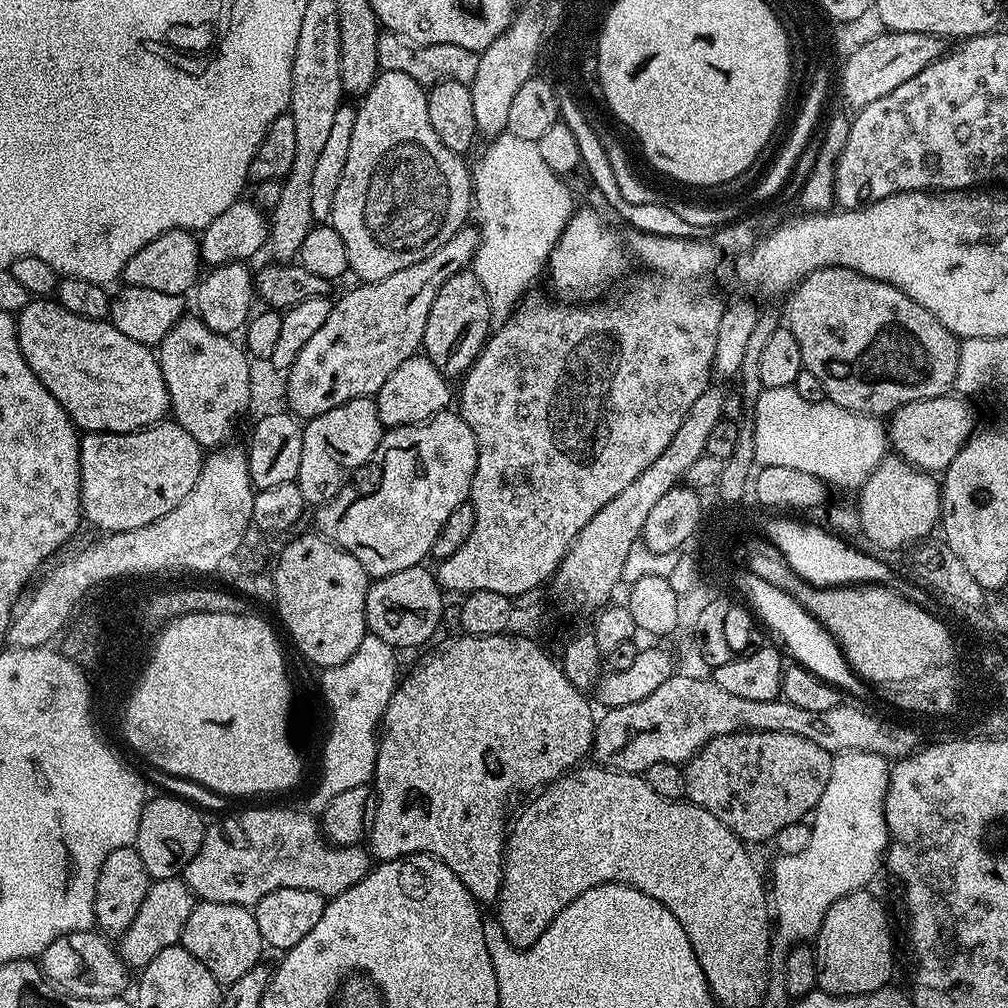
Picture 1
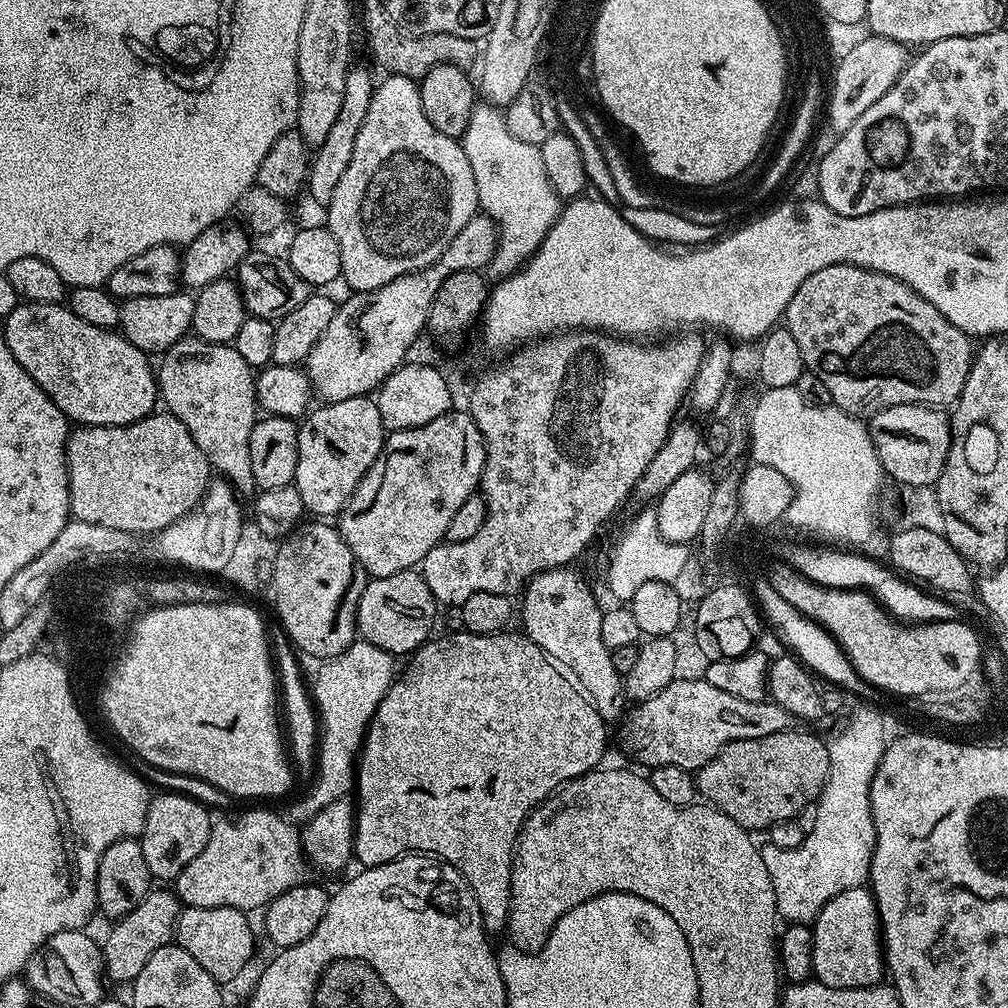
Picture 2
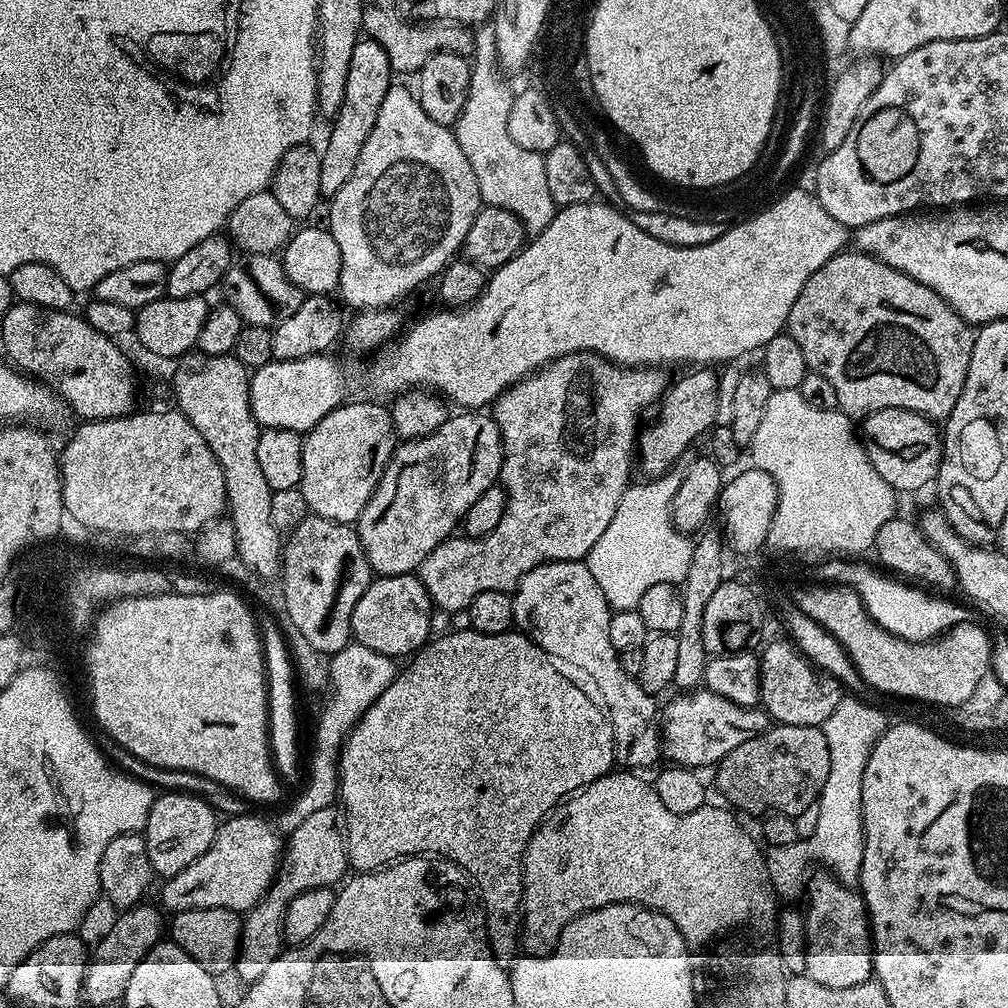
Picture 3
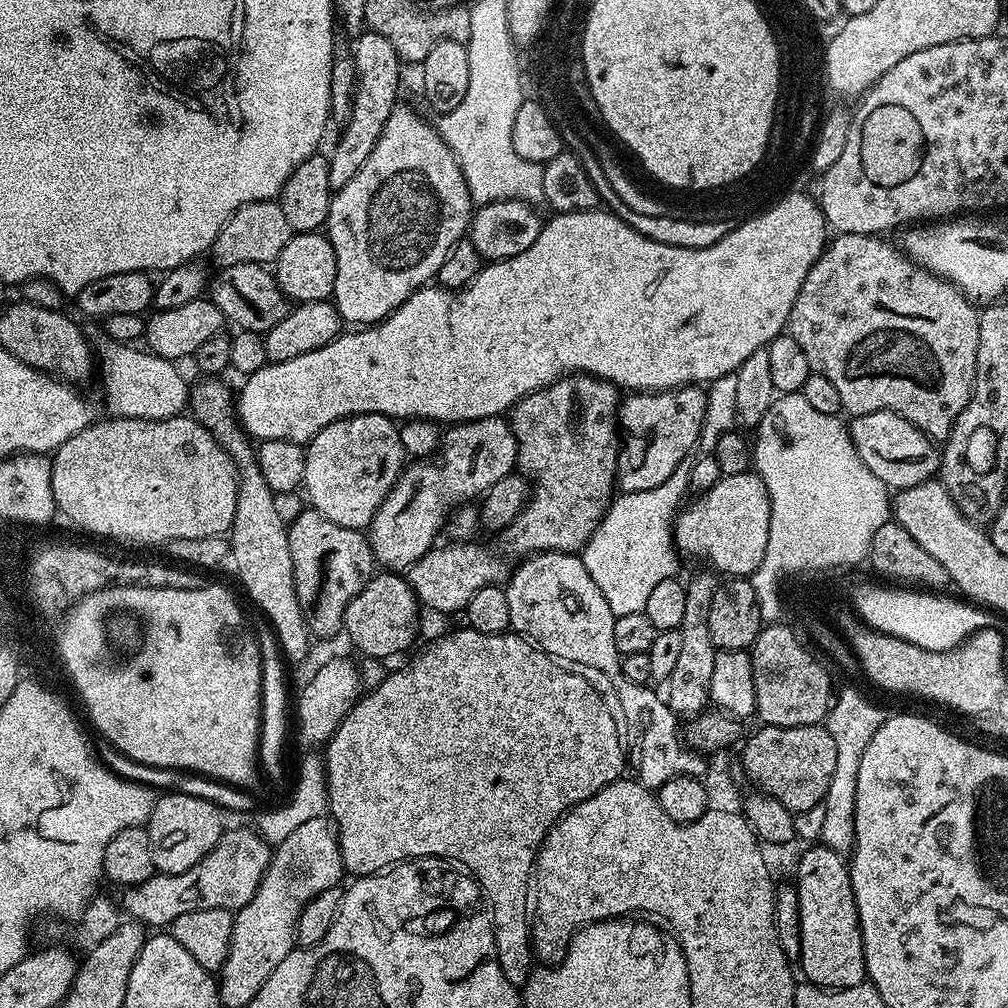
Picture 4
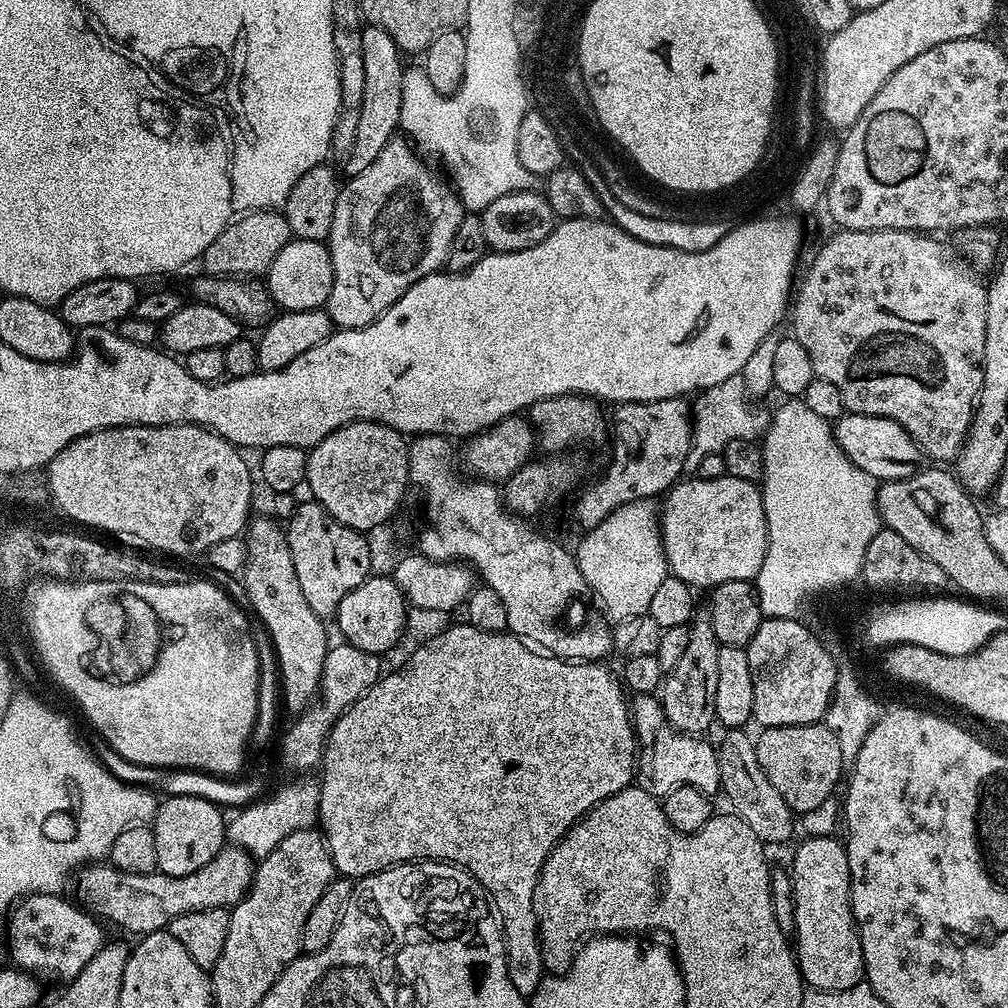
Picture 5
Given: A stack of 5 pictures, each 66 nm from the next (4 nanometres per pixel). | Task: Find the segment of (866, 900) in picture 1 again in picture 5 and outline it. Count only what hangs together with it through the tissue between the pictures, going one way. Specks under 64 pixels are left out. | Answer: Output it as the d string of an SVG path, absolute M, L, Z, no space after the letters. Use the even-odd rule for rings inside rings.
M812 836L797 846L790 871L796 903L794 955L803 983L817 992L850 990L865 975L860 929L852 913L847 847L832 836Z

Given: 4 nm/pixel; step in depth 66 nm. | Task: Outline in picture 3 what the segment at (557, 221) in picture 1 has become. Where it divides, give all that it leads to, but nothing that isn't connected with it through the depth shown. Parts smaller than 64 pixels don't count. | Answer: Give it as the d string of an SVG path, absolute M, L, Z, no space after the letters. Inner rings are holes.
M477 27L474 35L476 50L471 61L470 90L466 106L454 125L456 141L462 146L474 170L474 178L478 178L481 201L493 208L510 210L510 214L523 222L525 233L544 232L546 226L550 226L550 222L555 218L558 205L554 198L550 198L550 189L546 187L543 155L522 150L522 146L517 146L510 138L510 130L506 130L514 92L496 77L498 57L495 27Z

